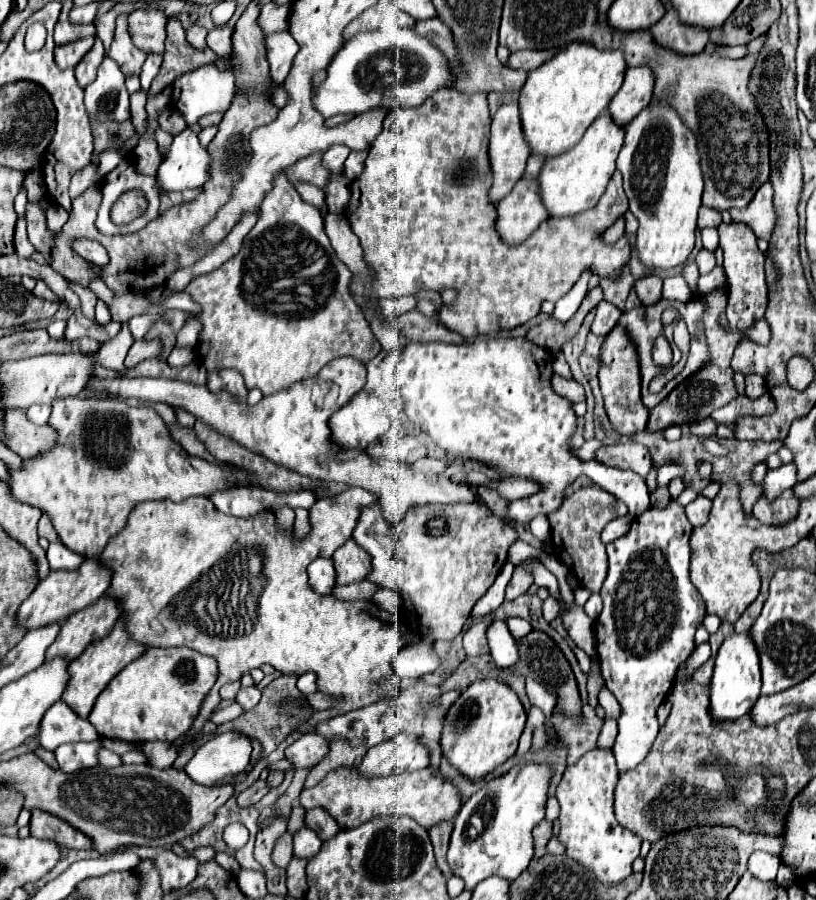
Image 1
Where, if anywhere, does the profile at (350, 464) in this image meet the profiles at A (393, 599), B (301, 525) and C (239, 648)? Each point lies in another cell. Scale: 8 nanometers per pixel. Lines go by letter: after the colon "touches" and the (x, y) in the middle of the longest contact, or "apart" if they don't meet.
A: apart
B: apart
C: touches (366, 490)

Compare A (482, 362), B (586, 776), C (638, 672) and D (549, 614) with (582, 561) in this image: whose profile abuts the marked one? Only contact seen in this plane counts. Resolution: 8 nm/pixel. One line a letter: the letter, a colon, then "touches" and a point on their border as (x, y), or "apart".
A: touches (613, 495)
B: apart
C: touches (607, 569)
D: apart

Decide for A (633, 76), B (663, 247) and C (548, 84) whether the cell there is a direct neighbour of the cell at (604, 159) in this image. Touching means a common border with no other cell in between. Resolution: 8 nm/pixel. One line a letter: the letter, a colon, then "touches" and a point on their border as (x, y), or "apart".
A: touches (614, 119)
B: touches (621, 147)
C: touches (580, 139)

